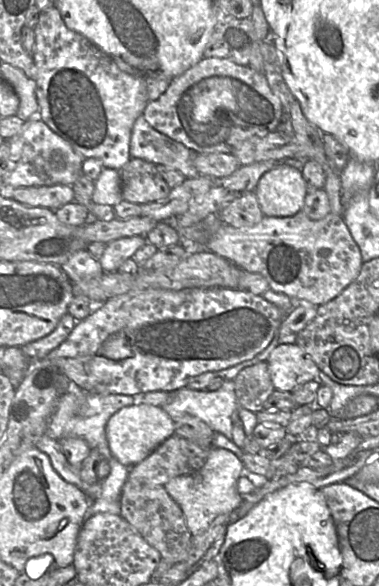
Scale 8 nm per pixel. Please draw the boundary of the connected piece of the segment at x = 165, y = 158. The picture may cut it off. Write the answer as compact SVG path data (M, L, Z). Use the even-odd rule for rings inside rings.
M144 115L136 120L130 141L131 158L164 165L179 171L187 179L195 179L200 173L194 165L194 153L182 143L151 127Z

